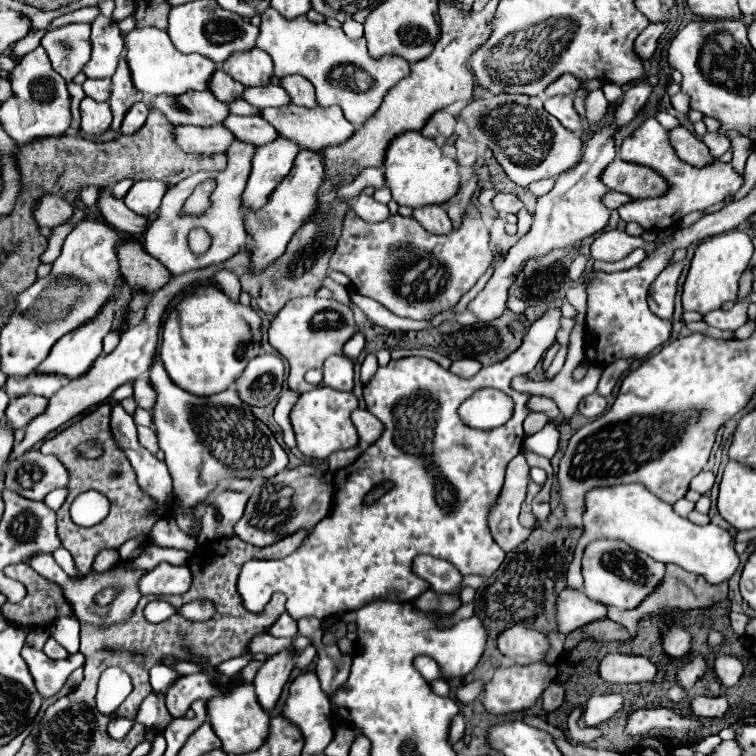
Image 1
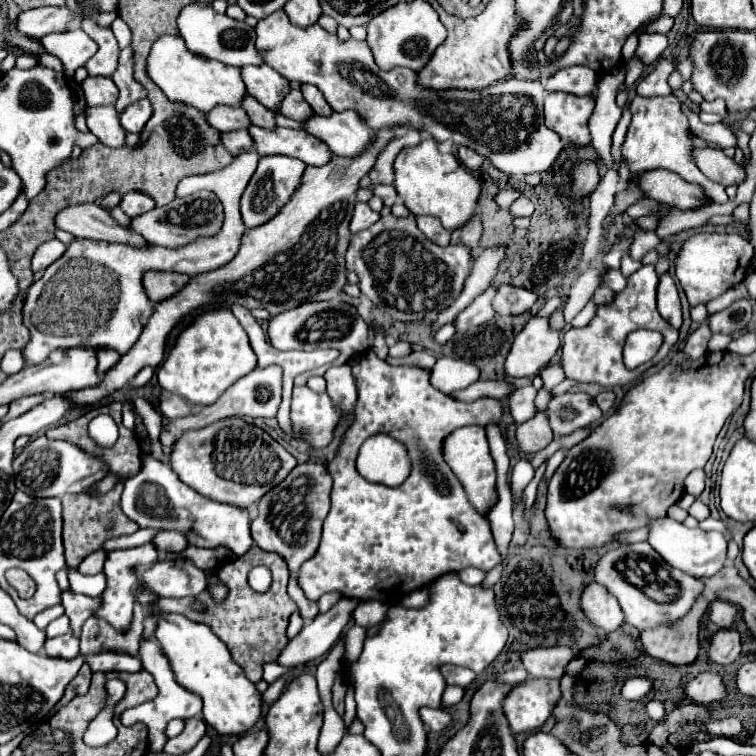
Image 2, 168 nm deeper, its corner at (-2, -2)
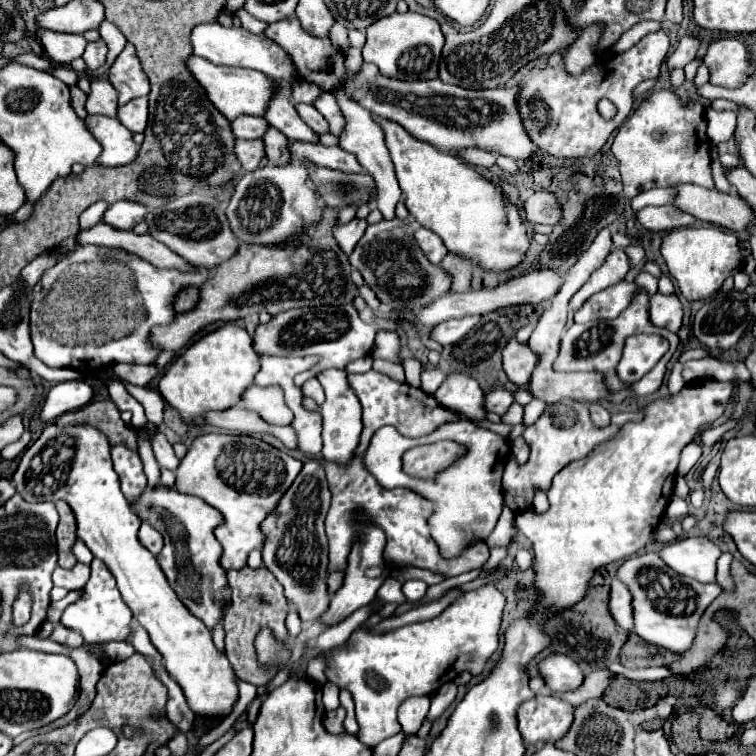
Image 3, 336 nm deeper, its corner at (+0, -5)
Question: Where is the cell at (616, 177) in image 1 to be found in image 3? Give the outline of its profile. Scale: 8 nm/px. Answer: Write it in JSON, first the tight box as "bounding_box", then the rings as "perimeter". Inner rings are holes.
{"bounding_box":[673,184,755,232],"perimeter":[[[677,184],[673,206],[695,216],[701,222],[729,228],[733,232],[745,230],[755,216],[745,200],[737,194],[723,194],[719,190],[701,188],[695,184]]]}

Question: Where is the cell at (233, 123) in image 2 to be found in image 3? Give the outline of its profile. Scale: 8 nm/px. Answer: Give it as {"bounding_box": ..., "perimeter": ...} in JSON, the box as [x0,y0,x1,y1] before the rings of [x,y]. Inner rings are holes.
{"bounding_box":[231,116,267,138],"perimeter":[[[239,116],[231,122],[231,130],[235,138],[261,138],[263,132],[267,130],[267,120],[263,116]]]}

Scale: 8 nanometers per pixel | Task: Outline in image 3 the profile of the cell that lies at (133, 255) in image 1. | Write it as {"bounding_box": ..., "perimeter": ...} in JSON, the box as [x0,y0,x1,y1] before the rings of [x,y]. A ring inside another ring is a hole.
{"bounding_box":[173,286,199,312],"perimeter":[[[187,286],[181,288],[173,300],[173,308],[175,312],[187,312],[195,306],[195,300],[199,298],[199,288],[197,286]]]}

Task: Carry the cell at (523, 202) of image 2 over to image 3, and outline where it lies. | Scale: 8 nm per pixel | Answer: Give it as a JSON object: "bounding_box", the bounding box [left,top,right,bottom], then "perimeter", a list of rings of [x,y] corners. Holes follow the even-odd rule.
{"bounding_box":[525,192,561,226],"perimeter":[[[535,192],[525,204],[525,218],[535,224],[549,224],[555,226],[561,218],[559,202],[549,192]]]}

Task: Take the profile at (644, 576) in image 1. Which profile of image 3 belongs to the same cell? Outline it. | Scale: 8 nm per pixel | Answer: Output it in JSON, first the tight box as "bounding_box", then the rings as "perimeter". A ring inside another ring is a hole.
{"bounding_box":[617,552,721,652],"perimeter":[[[645,552],[627,558],[619,566],[617,578],[629,588],[633,598],[633,632],[645,642],[667,648],[671,652],[683,652],[687,650],[687,646],[691,646],[699,616],[721,592],[721,586],[717,582],[699,584],[697,580],[671,572],[671,568],[659,558],[657,552]]]}

